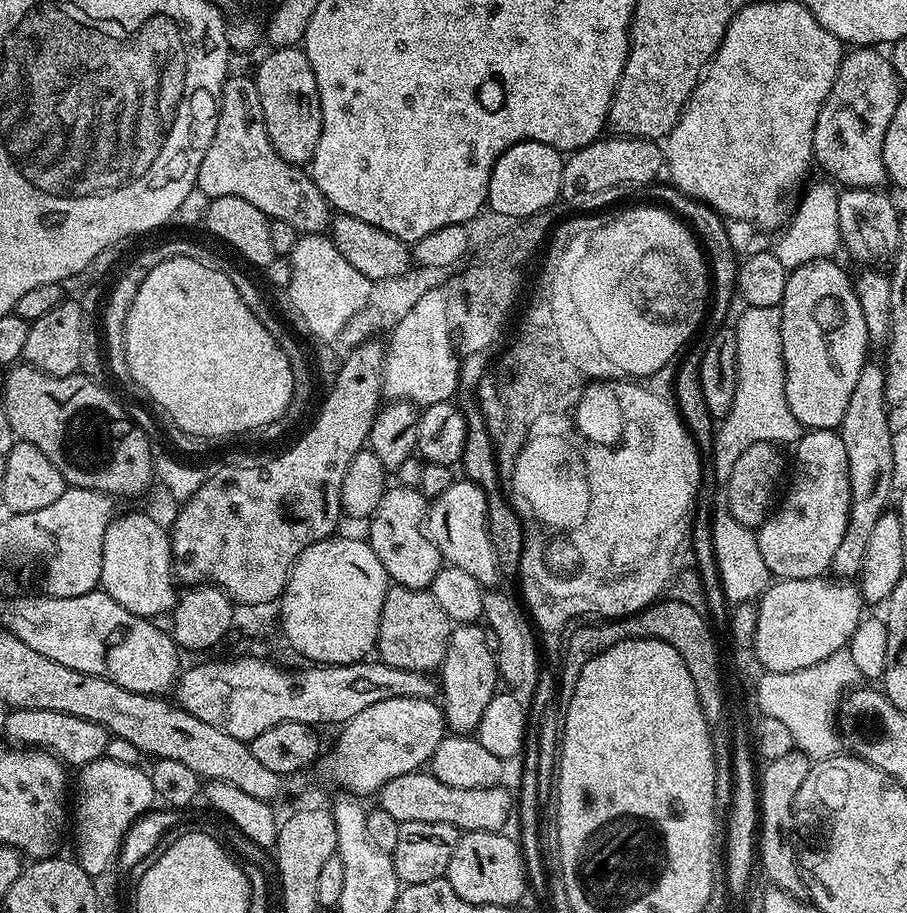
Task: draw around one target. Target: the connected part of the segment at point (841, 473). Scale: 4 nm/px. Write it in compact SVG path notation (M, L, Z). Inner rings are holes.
M814 428L805 431L803 438L794 445L796 452L796 477L792 480L792 489L788 492L788 497L780 504L780 509L773 511L765 519L756 532L756 541L758 550L762 550L762 559L765 560L766 566L772 571L773 577L781 580L809 580L815 576L823 577L831 569L834 550L842 543L842 534L846 534L846 522L848 521L848 511L850 510L850 478L848 477L848 459L846 458L846 446L842 446L842 438L839 431L831 428Z

